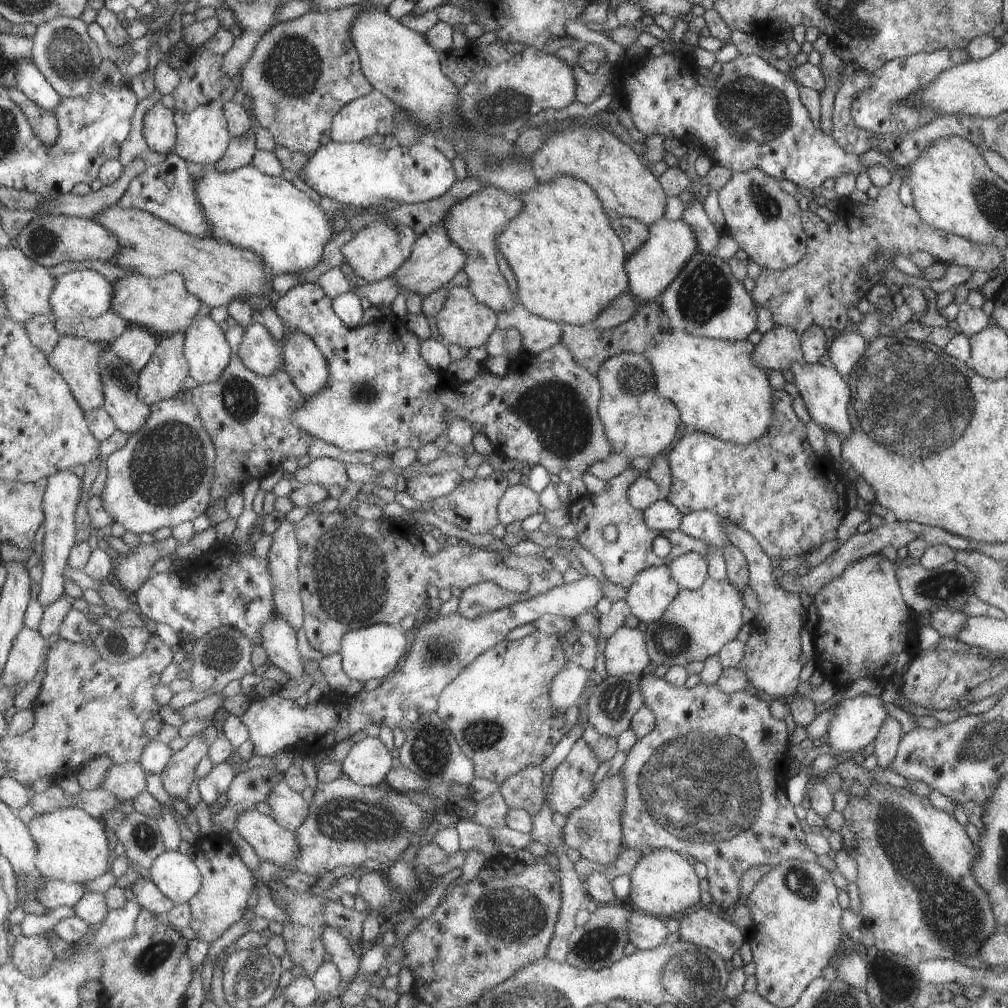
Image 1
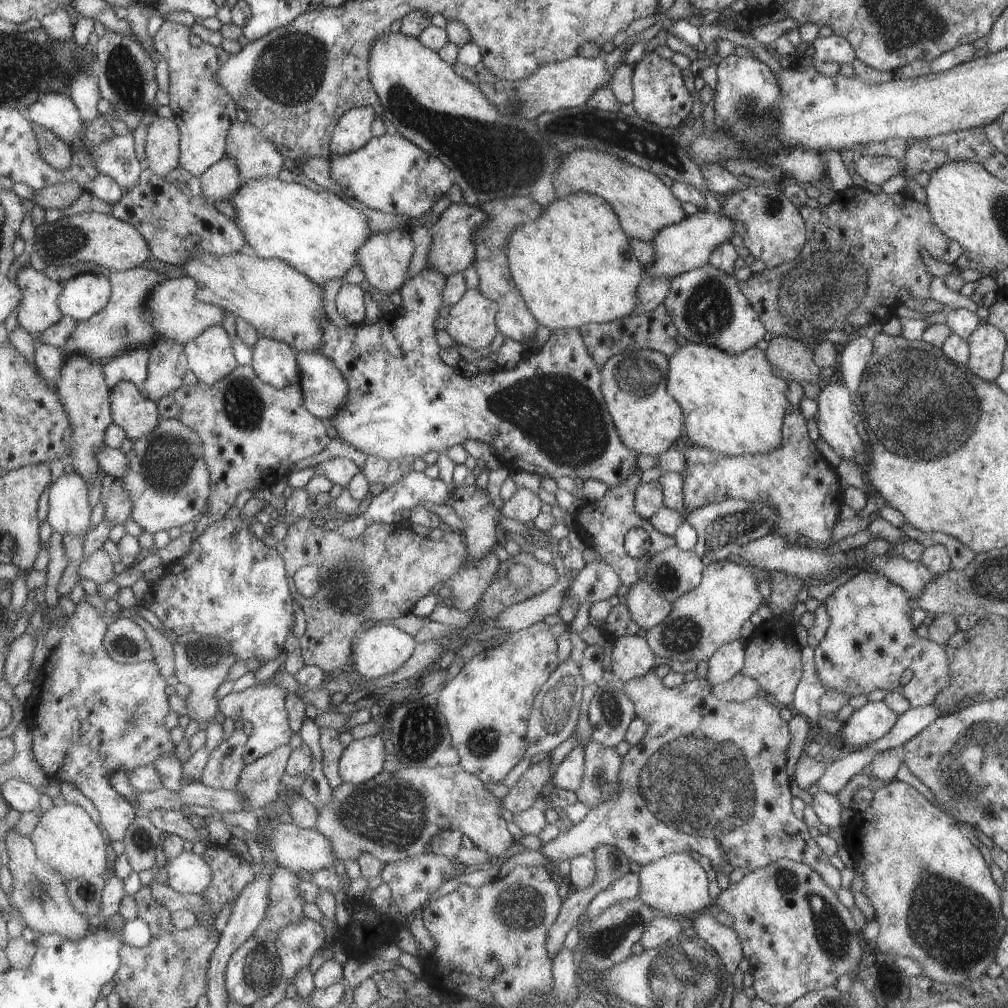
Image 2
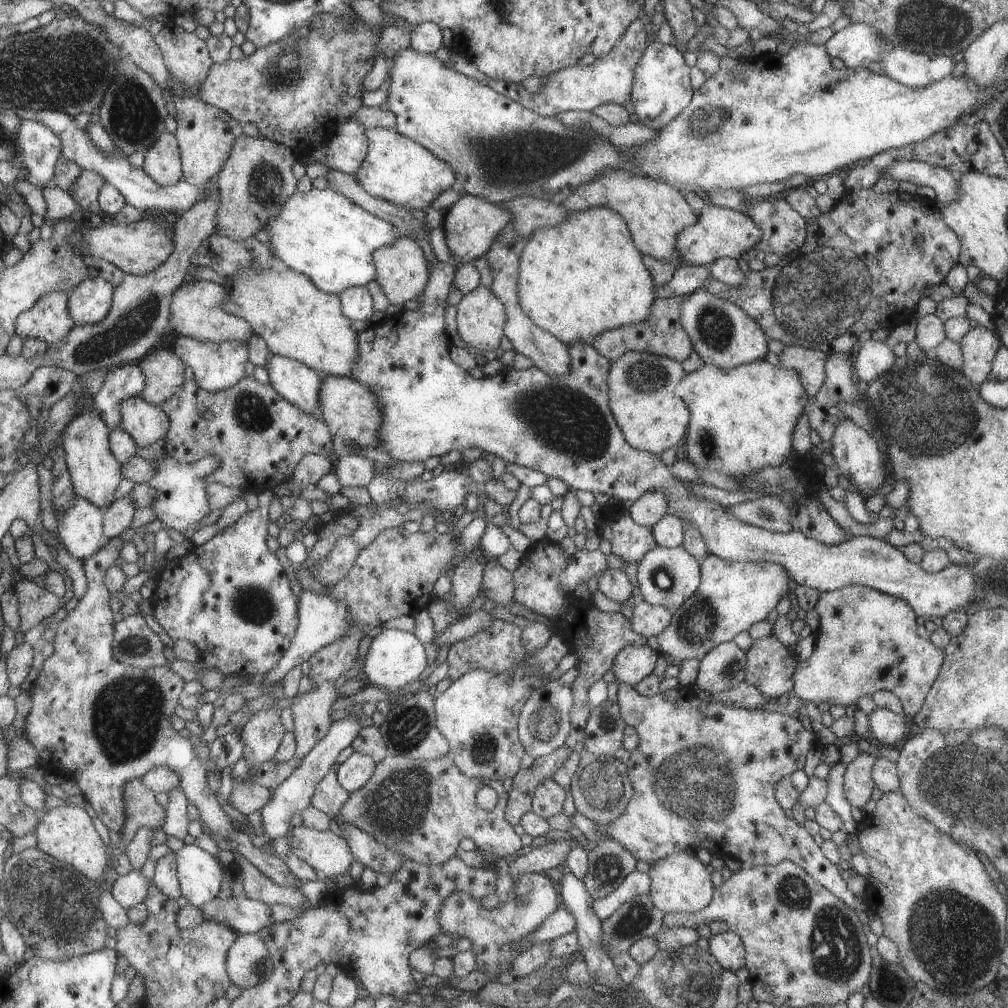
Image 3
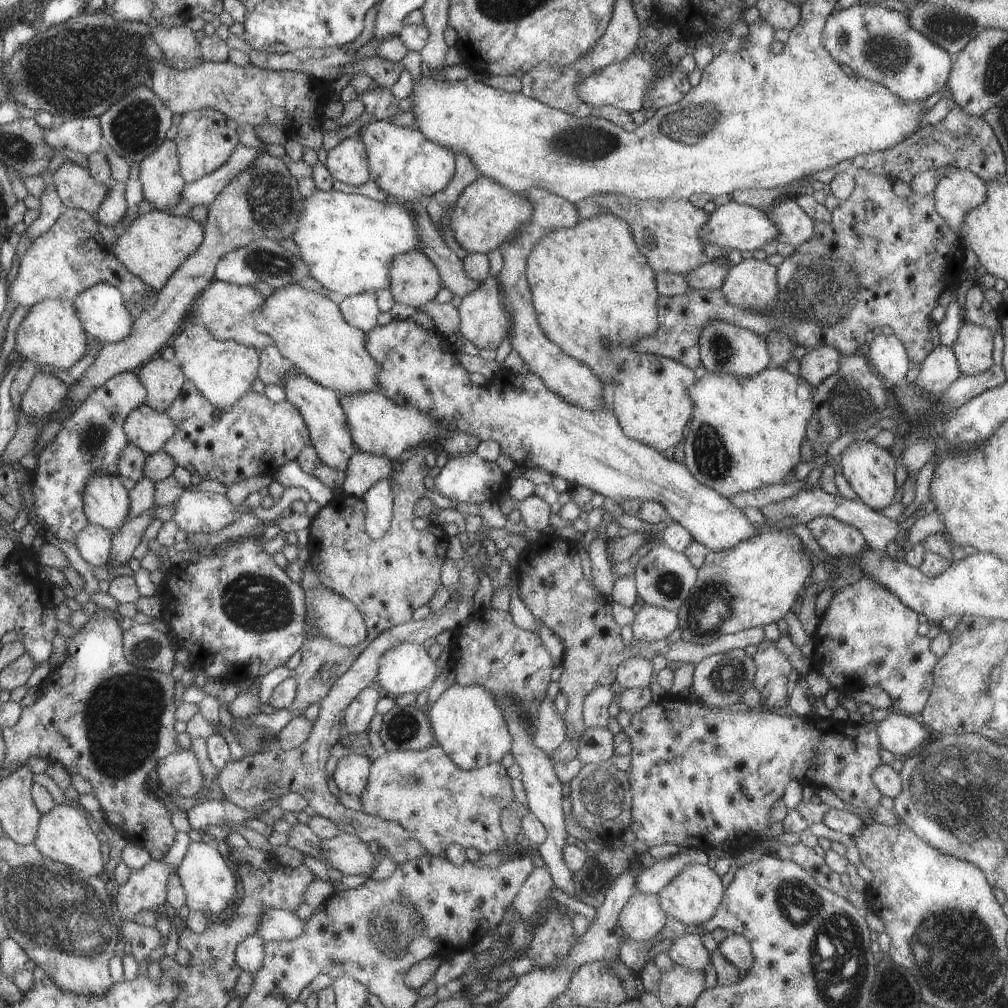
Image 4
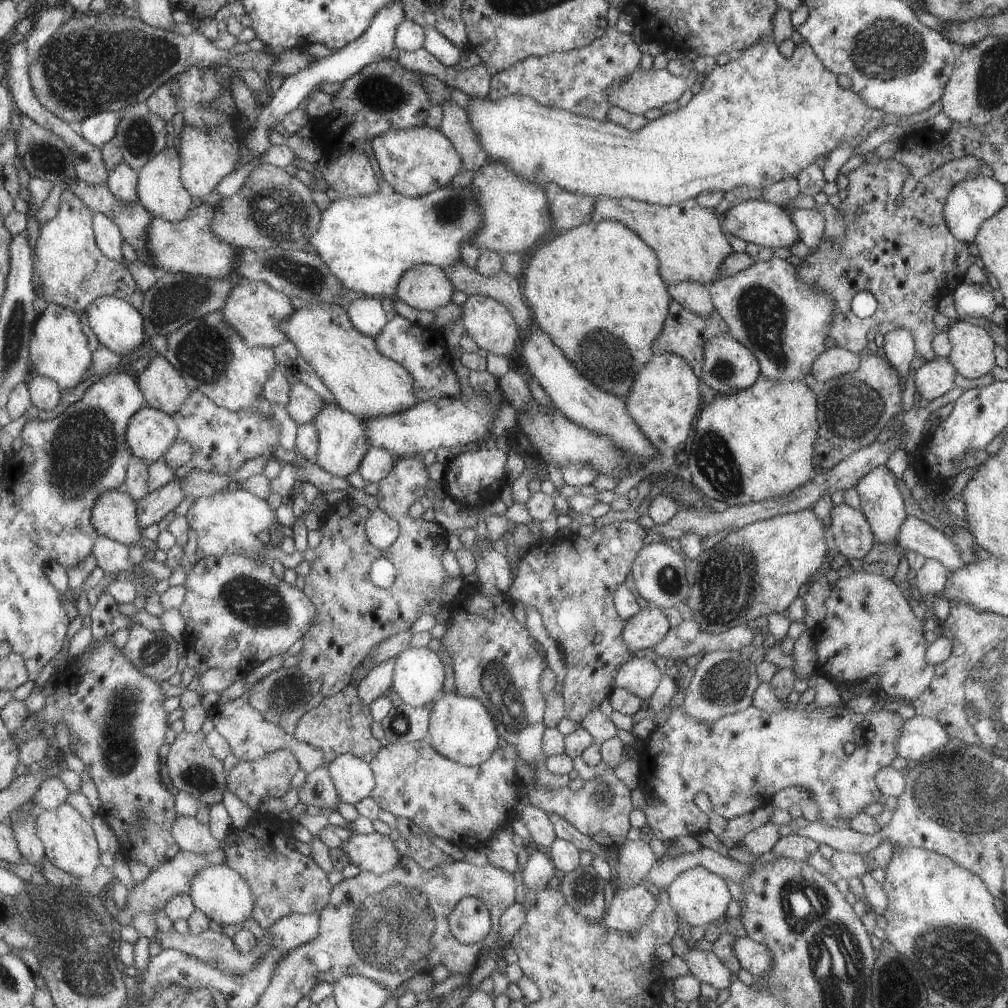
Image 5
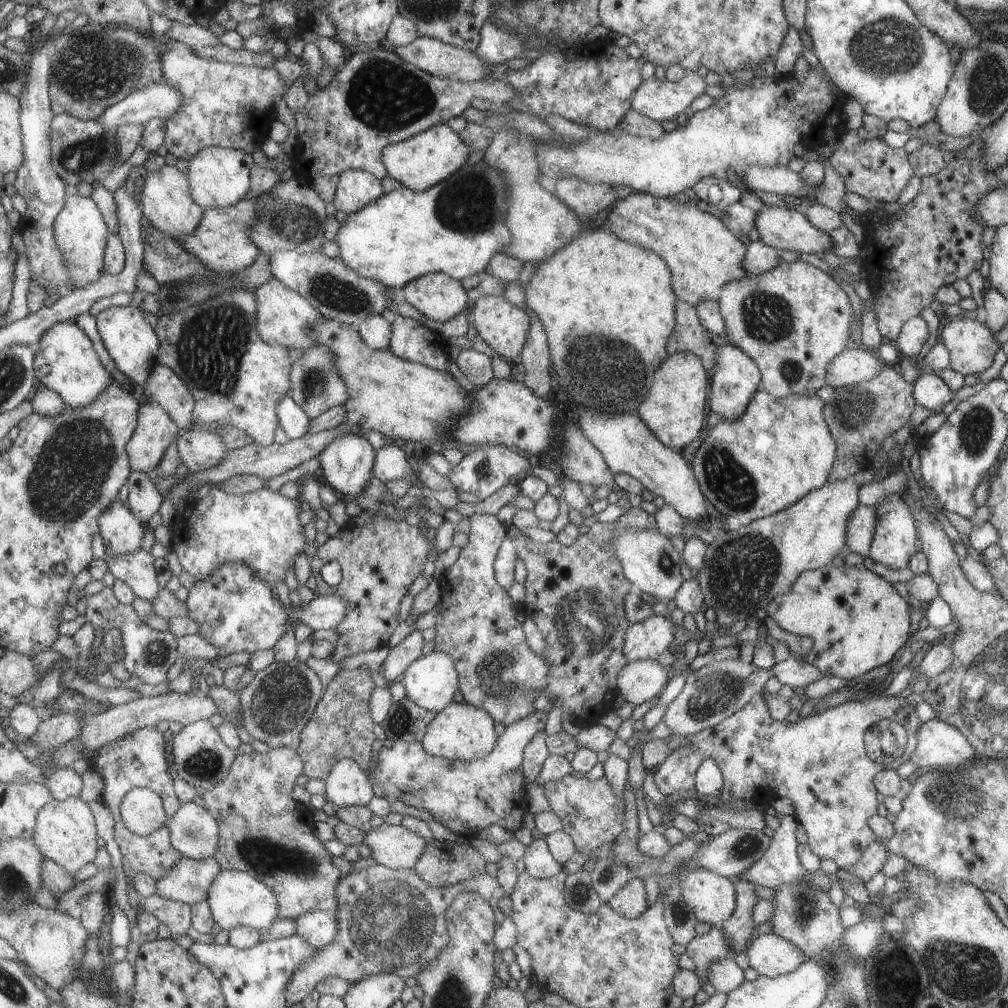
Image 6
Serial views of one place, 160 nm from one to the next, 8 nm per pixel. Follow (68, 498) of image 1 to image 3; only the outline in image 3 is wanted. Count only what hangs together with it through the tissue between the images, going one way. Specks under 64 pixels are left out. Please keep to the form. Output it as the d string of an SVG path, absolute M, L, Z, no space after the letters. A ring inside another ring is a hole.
M77 497L70 509L57 520L59 536L68 552L73 557L85 561L83 569L88 578L88 589L76 607L55 627L54 652L44 659L40 675L31 686L33 708L25 722L25 736L38 752L40 767L47 771L51 768L61 770L65 776L69 776L69 780L77 780L86 800L107 828L118 832L120 827L126 824L127 784L141 779L151 768L167 766L181 774L180 788L185 790L187 800L196 808L202 824L207 824L209 832L227 840L227 836L235 832L235 828L208 787L207 770L197 758L193 742L183 738L171 722L171 716L175 714L175 708L179 705L179 696L184 692L185 680L167 665L139 668L115 659L117 623L109 606L112 596L109 594L110 588L106 585L106 572L110 566L121 563L119 554L124 541L115 538L107 542L103 534L105 513L86 498Z

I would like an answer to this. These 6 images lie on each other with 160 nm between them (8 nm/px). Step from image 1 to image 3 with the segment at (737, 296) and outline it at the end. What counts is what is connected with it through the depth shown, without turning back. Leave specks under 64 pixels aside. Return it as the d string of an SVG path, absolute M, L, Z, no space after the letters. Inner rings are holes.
M709 279L694 291L682 295L679 318L693 350L705 364L722 369L763 359L767 352L767 340L762 328L738 305L707 292Z

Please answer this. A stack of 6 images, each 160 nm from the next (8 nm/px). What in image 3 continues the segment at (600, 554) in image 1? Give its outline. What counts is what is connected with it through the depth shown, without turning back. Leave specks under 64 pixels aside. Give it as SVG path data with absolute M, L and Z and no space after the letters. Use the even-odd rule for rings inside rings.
M618 503L616 509L601 512L601 517L595 518L599 537L610 544L611 553L618 556L624 565L635 564L643 555L658 544L649 527L635 524L628 513L629 503Z

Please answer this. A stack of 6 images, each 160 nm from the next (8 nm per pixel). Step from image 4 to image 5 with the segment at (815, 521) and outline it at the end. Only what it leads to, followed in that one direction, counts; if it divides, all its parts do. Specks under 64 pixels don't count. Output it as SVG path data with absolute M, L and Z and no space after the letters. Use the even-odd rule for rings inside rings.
M843 502L838 506L833 505L830 508L829 514L831 519L829 528L832 534L830 539L831 546L843 554L846 559L863 558L875 542L874 534L871 532L866 516L863 516L859 508L854 509Z

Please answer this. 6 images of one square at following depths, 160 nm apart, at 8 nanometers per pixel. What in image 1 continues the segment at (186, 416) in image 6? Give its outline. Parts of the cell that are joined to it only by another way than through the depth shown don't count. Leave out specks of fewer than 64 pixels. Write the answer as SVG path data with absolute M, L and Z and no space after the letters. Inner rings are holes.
M185 331L159 340L150 363L140 372L141 400L149 406L173 399L185 389L185 380L190 376L185 347Z

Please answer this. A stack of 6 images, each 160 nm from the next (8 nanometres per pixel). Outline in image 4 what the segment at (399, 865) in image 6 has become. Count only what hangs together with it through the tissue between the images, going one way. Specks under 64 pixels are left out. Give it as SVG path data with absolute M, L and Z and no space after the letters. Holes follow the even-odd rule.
M339 833L329 840L319 840L318 844L321 856L342 876L361 874L370 877L381 860L379 854L369 852L367 842L346 833Z

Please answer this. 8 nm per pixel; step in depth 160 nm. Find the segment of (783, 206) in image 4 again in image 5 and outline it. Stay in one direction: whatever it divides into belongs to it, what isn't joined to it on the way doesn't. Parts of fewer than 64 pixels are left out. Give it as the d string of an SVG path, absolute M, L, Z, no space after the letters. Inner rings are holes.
M814 207L812 209L790 209L789 214L795 228L801 234L801 241L809 248L818 247L826 233L824 216Z

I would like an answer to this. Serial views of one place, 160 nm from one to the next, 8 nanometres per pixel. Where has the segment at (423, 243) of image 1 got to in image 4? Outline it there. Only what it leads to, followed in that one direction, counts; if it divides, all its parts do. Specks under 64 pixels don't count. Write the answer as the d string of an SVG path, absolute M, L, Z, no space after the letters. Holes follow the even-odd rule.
M478 174L471 184L463 188L455 205L449 211L448 227L453 231L459 246L469 253L488 254L497 249L499 244L510 239L534 215L534 205L527 200L525 194L511 192L497 180L491 180L483 174Z

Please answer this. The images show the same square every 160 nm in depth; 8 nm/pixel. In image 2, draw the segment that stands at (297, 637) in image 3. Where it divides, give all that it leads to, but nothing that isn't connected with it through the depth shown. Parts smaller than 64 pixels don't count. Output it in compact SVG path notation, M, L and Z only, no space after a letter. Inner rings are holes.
M273 682L266 683L264 686L254 688L248 687L243 691L232 691L224 694L218 699L218 711L224 718L231 718L233 721L248 720L252 724L251 735L246 738L242 759L245 764L253 763L254 760L269 754L274 748L283 746L289 742L287 738L287 712L283 706L285 690L278 688Z

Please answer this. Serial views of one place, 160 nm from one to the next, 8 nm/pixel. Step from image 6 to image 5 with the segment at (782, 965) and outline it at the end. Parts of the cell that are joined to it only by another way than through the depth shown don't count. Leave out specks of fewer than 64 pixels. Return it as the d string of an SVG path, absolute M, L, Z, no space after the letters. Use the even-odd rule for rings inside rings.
M737 937L732 942L734 953L740 962L740 968L747 970L753 976L762 977L773 964L770 949L749 937Z

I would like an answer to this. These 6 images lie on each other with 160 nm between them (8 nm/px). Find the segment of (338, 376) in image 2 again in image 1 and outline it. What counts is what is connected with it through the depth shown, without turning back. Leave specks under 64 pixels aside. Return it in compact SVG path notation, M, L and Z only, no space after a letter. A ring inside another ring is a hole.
M285 329L282 334L282 367L289 374L291 380L303 396L308 398L311 395L317 395L319 391L323 391L329 382L329 368L326 360L322 355L322 351L318 345L311 340L304 332L297 329Z

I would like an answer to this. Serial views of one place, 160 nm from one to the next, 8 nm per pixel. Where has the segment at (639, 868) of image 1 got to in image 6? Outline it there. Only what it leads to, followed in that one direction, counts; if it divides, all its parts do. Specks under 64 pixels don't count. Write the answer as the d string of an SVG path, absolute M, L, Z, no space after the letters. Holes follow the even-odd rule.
M689 869L678 878L678 887L685 904L699 922L715 926L722 923L734 910L736 890L727 877L711 869Z

